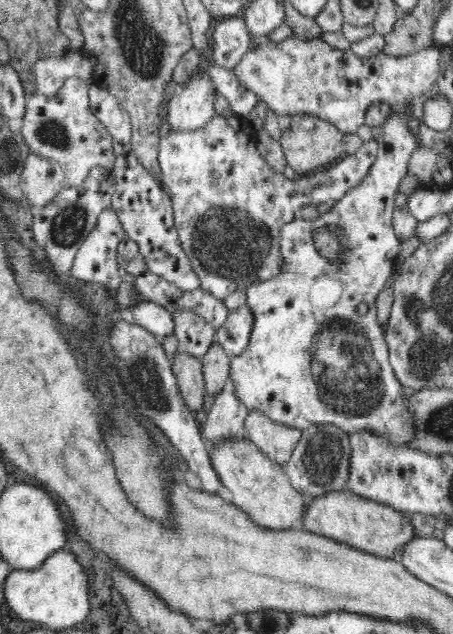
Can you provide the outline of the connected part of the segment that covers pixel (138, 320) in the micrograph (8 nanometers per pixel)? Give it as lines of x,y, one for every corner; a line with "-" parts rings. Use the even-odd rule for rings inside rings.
134,297
135,305
131,306
134,323
145,327
159,339
173,333
174,319
172,314
158,303
148,301
146,297

